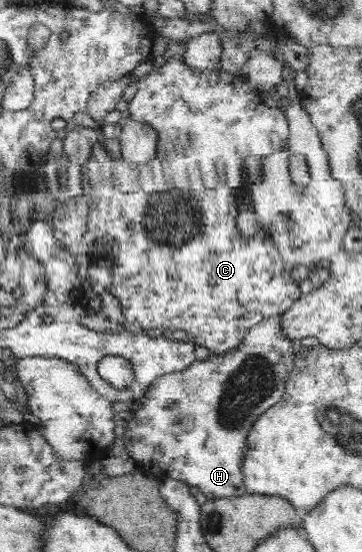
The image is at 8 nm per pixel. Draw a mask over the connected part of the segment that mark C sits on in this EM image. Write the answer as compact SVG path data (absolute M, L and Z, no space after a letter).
M173 56L173 58L159 61L152 72L137 80L136 95L131 99L128 112L129 120L141 121L151 125L158 134L158 147L156 157L146 163L127 162L120 158L109 156L104 145L95 142L91 146L89 160L81 164L81 184L83 185L83 196L73 199L66 199L65 202L54 204L53 222L51 223L51 233L57 239L57 245L63 250L69 251L74 257L77 256L77 238L79 232L91 232L81 237L81 242L87 246L87 256L91 259L90 263L98 266L106 266L110 269L112 285L110 293L120 302L120 307L124 320L128 324L139 322L143 330L150 328L180 328L185 332L191 333L193 342L197 346L206 346L211 355L226 356L235 347L238 347L255 324L261 322L263 318L283 314L291 305L302 295L293 277L289 275L289 267L285 264L277 247L273 244L270 234L266 228L260 226L258 232L251 232L251 236L243 236L239 232L239 224L235 223L236 216L239 216L239 200L241 199L243 184L243 160L247 156L269 156L272 152L287 148L287 138L289 136L288 119L286 112L265 105L263 95L258 88L249 87L239 74L231 74L222 68L219 70L207 70L193 68L185 63L185 56Z

